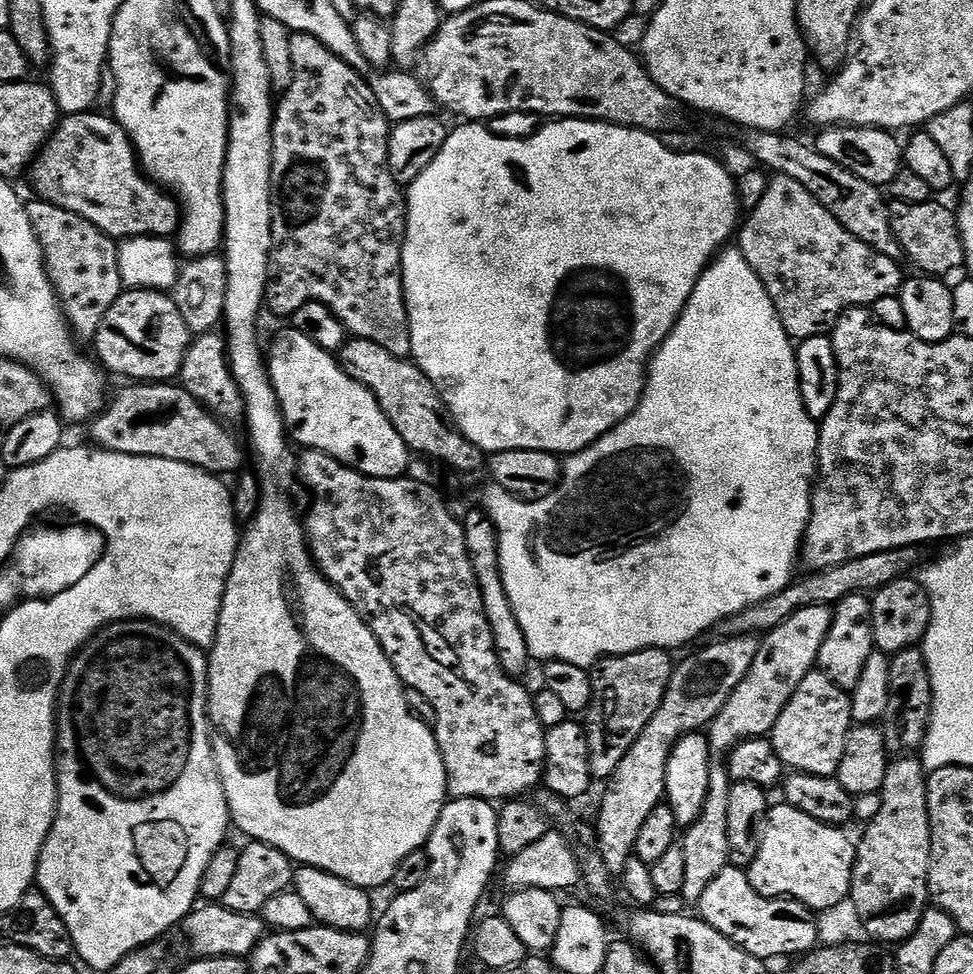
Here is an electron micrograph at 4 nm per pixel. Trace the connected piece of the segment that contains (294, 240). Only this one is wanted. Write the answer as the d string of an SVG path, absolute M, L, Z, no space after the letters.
M310 34L293 35L290 42L290 58L292 59L292 81L288 88L283 89L281 98L274 108L272 118L272 249L270 250L270 262L268 263L268 285L264 291L264 302L267 311L272 311L276 316L284 316L291 318L295 312L302 310L302 306L306 306L310 302L318 302L322 306L326 306L332 313L340 319L344 324L345 330L348 331L349 337L357 340L369 340L378 346L382 346L382 350L390 350L390 354L394 354L403 360L409 359L412 354L412 339L410 338L410 318L408 317L408 307L406 306L406 298L404 297L404 231L408 225L408 205L406 203L405 193L402 191L401 185L394 182L394 178L388 169L388 133L390 131L390 121L384 117L384 111L378 106L378 102L372 93L372 85L361 73L356 72L346 62L342 62L342 58L338 58L334 53L326 48L322 42L318 42L318 38L314 38Z

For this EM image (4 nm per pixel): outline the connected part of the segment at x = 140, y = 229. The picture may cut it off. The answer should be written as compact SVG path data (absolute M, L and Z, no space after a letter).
M99 111L79 112L73 116L65 115L57 124L52 137L44 144L40 150L39 156L32 161L30 165L30 177L32 176L32 184L36 187L35 195L39 199L50 202L54 206L58 206L62 210L70 210L74 214L78 214L82 218L86 218L86 222L90 222L94 226L98 226L98 230L102 230L113 240L119 242L121 240L129 240L130 238L138 238L139 236L163 236L165 238L175 237L182 219L182 213L179 204L165 189L159 184L153 182L146 175L137 155L136 147L132 145L132 139L126 134L126 130L111 115L99 116Z

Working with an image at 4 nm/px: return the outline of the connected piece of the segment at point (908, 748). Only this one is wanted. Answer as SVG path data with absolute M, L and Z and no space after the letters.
M914 647L895 653L890 659L890 702L886 702L886 714L882 721L889 753L912 754L923 749L931 717L932 683L923 651Z

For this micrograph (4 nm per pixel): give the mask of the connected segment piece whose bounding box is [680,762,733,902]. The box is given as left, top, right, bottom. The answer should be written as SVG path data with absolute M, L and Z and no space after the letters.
M724 762L713 763L710 770L710 786L706 790L706 802L698 818L682 836L682 855L686 861L686 874L683 875L680 896L688 902L699 902L706 886L722 874L724 868L729 867L728 855L730 842L726 839L726 821L728 818L728 804L733 781L728 778L728 766Z

